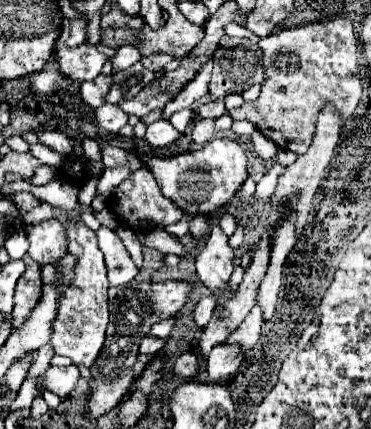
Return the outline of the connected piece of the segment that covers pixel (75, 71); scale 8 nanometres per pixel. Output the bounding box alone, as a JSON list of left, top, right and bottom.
[55,17,109,83]

